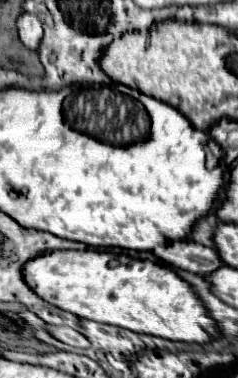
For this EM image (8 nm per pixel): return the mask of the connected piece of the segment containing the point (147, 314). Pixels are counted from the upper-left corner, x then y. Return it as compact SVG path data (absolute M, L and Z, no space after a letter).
M49 251L41 253L35 259L29 259L21 267L25 283L47 303L69 311L77 317L91 319L97 323L117 325L123 329L131 329L135 333L147 333L171 341L187 341L187 343L207 343L219 335L215 321L207 315L201 299L195 291L179 279L169 267L141 261L141 259L125 259L123 253L107 253L107 251Z

